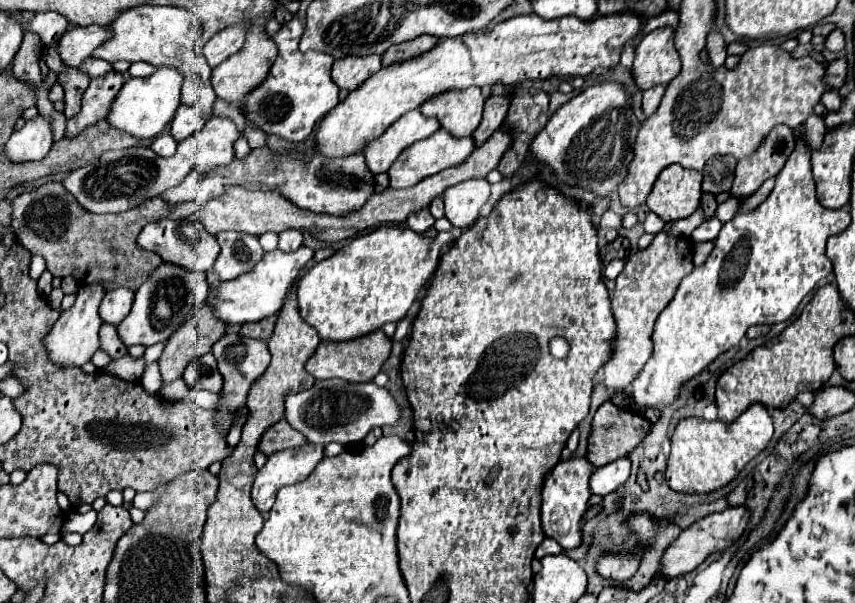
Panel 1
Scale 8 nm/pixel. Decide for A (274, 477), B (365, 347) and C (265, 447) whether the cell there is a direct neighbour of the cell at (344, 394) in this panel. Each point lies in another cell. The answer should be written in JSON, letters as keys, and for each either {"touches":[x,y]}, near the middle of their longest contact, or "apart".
{"A":{"touches":[315,443]},"B":{"touches":[344,380]},"C":{"touches":[296,429]}}

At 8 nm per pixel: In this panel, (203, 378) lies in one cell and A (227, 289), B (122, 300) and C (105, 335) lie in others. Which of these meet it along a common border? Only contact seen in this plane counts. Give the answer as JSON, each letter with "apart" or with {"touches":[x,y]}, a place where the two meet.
{"A":"apart","B":"apart","C":"apart"}

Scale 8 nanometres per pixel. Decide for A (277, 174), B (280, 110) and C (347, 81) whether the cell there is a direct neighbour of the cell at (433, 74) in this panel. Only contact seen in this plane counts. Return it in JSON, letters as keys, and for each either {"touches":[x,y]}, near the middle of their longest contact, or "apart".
{"A":{"touches":[335,157]},"B":{"touches":[328,111]},"C":{"touches":[365,80]}}

